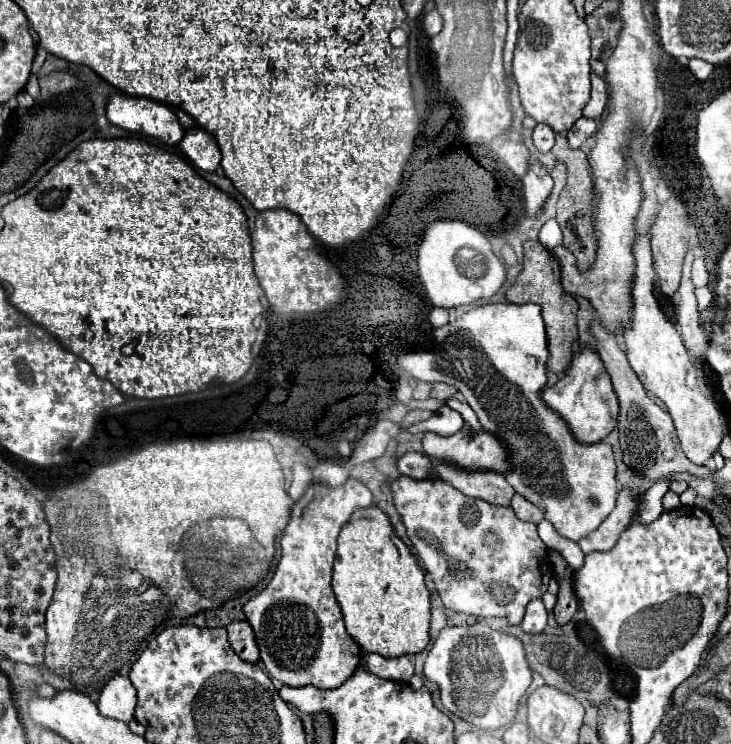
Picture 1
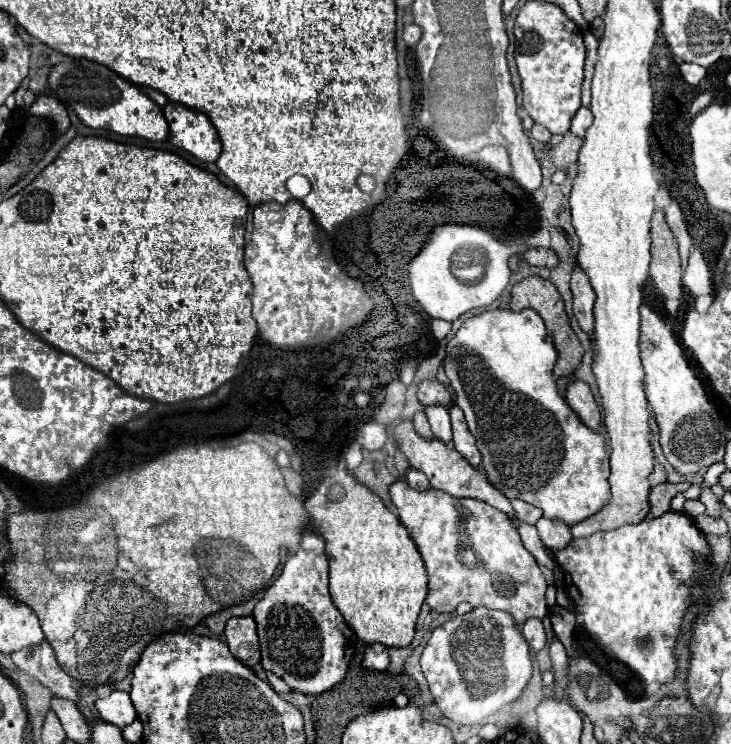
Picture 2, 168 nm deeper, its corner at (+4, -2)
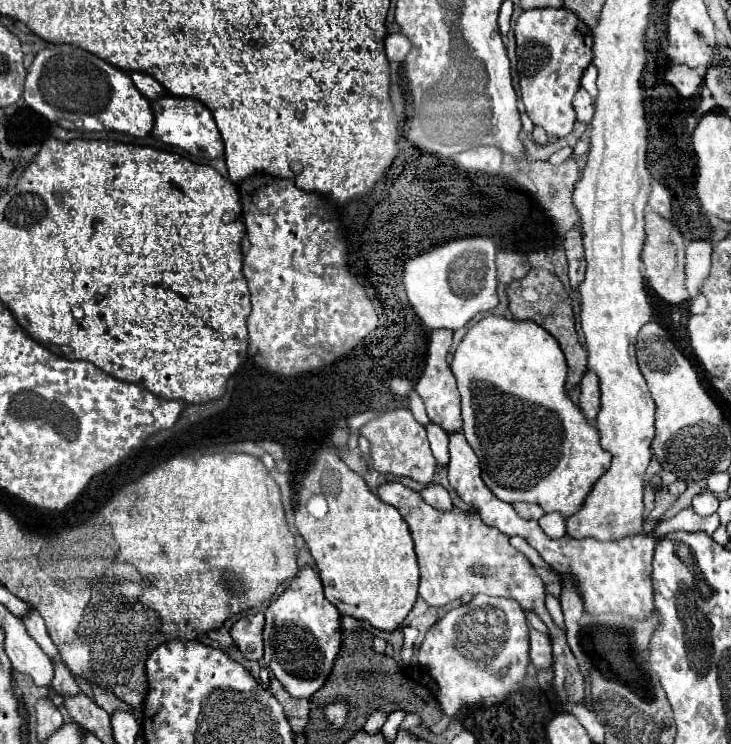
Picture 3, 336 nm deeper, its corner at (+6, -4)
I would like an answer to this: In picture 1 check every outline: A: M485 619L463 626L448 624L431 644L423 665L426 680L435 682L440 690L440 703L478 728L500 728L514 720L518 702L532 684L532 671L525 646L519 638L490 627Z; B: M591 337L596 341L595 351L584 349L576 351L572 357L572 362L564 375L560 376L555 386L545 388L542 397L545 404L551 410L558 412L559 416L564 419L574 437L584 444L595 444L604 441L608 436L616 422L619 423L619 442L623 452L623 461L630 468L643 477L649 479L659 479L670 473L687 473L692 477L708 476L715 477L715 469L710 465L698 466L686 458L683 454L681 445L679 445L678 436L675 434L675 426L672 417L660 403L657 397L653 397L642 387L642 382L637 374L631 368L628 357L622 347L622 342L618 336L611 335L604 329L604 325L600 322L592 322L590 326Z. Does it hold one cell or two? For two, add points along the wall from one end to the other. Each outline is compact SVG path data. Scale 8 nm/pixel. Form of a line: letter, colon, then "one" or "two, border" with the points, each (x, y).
A: one
B: two, border (594, 352), (601, 359), (602, 367), (607, 373), (616, 395), (618, 402), (617, 420)

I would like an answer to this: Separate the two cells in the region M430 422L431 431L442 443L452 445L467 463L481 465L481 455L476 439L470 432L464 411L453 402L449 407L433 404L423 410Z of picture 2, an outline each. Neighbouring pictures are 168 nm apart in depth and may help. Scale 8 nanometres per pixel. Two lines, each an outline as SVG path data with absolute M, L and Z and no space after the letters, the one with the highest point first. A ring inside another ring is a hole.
M454 402L447 409L453 430L452 446L456 448L463 459L466 459L467 463L472 464L474 467L479 467L481 465L480 451L478 450L474 435L468 428L464 411Z
M433 404L423 410L426 419L430 422L431 431L442 443L452 445L453 430L447 407L441 404Z

